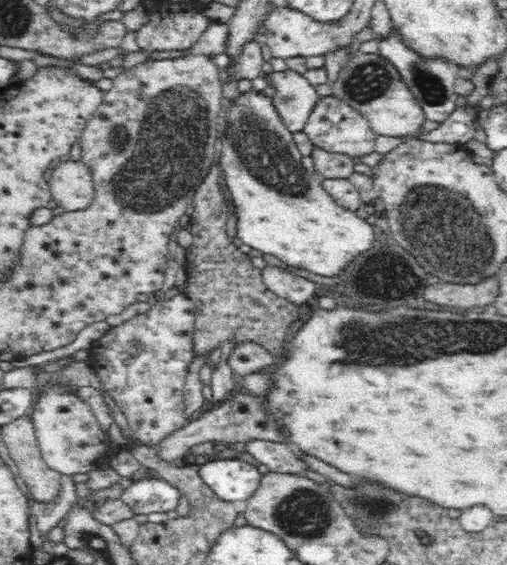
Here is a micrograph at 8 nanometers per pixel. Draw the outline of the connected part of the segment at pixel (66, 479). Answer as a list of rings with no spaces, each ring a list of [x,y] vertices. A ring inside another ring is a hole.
[[[61,475],[61,489],[59,495],[52,503],[37,502],[33,498],[27,498],[28,510],[37,517],[35,527],[40,537],[45,539],[51,527],[59,525],[64,519],[64,515],[69,511],[70,506],[75,501],[76,486],[71,476]]]

